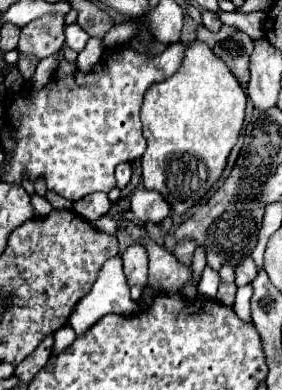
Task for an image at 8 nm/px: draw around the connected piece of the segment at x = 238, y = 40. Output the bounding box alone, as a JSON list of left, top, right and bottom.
[213,30,255,92]

